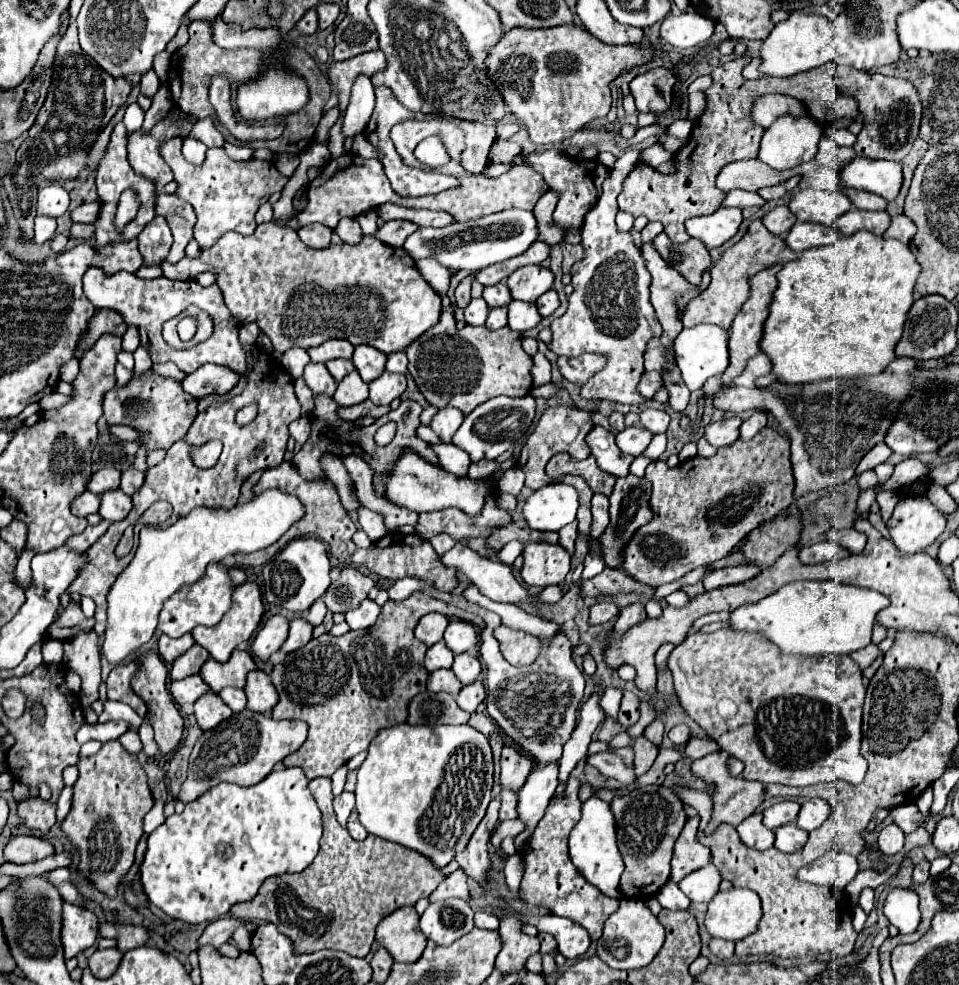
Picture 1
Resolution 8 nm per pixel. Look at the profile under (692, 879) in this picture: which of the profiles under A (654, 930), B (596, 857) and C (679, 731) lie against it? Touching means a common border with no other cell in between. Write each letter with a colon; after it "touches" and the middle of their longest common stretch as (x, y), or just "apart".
A: apart
B: apart
C: apart

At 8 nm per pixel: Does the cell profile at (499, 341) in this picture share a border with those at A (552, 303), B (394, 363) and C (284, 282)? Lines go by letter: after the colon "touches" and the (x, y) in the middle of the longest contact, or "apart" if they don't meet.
A: apart
B: touches (408, 361)
C: touches (426, 331)

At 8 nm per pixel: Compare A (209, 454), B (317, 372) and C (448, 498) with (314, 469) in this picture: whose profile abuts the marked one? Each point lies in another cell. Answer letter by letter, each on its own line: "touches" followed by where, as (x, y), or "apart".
A: apart
B: touches (324, 394)
C: touches (395, 461)

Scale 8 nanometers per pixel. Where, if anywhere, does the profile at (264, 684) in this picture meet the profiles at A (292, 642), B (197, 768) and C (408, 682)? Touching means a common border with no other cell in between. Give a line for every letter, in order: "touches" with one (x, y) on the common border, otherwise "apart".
A: apart
B: touches (257, 711)
C: touches (276, 692)

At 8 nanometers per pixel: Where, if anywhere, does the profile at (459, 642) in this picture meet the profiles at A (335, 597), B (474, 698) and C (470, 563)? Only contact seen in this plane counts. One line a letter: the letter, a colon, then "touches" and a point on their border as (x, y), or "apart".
A: apart
B: apart
C: apart

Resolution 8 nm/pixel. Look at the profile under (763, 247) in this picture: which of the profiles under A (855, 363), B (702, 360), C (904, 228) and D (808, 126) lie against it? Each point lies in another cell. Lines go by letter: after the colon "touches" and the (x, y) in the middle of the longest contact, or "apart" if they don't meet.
A: touches (791, 260)
B: touches (707, 322)
C: apart
D: apart

